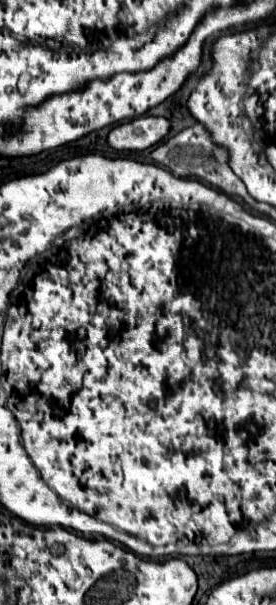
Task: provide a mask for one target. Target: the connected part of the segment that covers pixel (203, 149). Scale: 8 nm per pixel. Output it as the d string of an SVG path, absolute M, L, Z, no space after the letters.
M201 124L185 128L175 136L169 136L155 150L151 150L149 158L153 160L155 166L165 168L165 170L169 170L171 174L175 174L179 178L195 178L195 180L207 182L213 188L219 188L221 192L225 192L229 196L243 198L243 194L247 194L243 182L231 172L231 168L227 164L227 152L211 142L211 138L207 136L207 130Z

